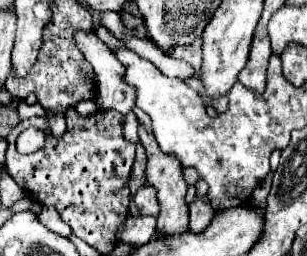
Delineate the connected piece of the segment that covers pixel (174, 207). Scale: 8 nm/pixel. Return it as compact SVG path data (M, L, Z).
M142 125L138 129L140 143L146 149L148 155L148 165L146 165L146 181L158 191L158 203L160 203L160 215L158 215L158 231L164 235L170 235L174 231L186 231L188 229L188 207L186 207L186 181L182 179L182 165L174 155L168 155L160 151L154 135L146 131Z

